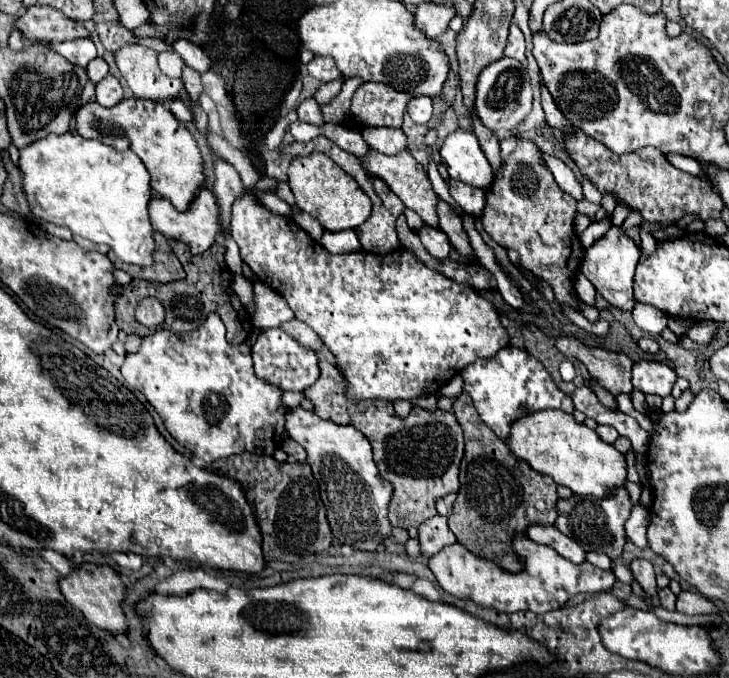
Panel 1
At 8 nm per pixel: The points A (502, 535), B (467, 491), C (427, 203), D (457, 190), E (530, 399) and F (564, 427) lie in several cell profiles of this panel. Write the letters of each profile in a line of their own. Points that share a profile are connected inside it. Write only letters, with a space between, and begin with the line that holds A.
A B
C
D
E
F

